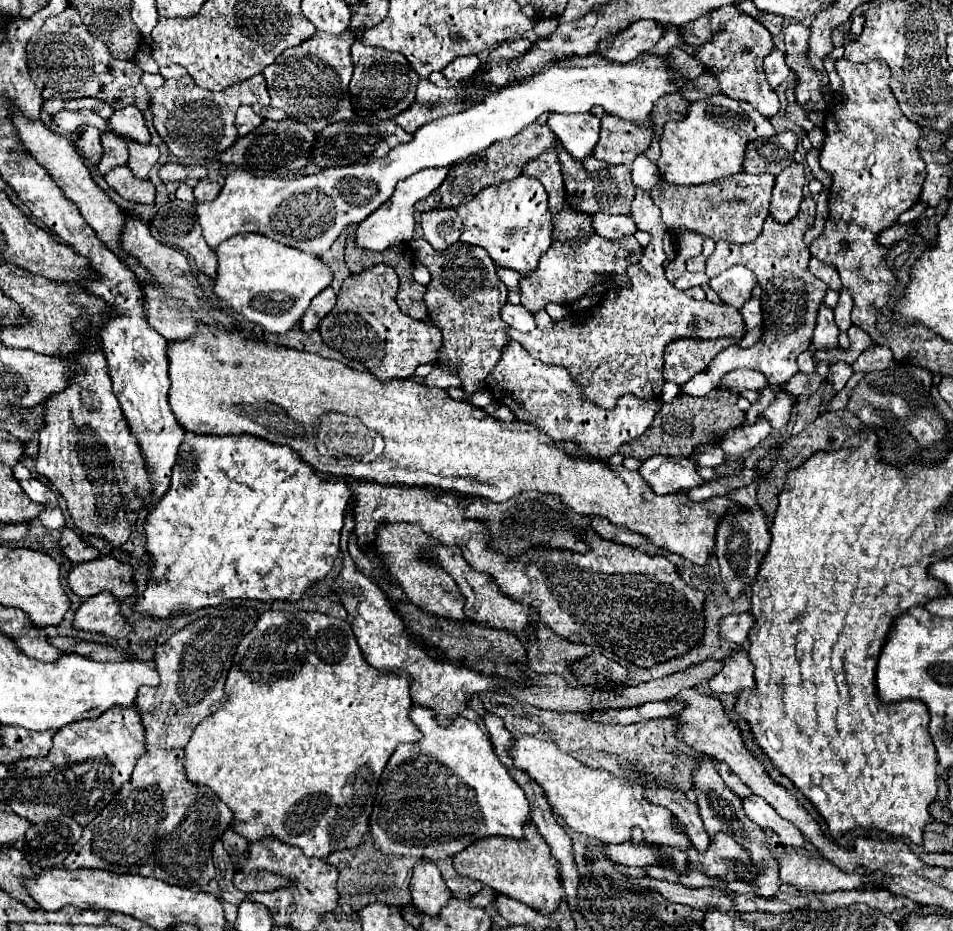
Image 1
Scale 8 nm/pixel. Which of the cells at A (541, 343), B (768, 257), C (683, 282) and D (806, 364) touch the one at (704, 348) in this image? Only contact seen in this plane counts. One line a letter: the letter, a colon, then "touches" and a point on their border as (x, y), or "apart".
A: touches (698, 337)
B: touches (710, 363)
C: apart
D: apart

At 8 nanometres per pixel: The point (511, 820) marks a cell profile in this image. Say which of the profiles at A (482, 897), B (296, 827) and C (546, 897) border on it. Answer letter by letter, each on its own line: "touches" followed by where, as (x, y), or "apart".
A: apart
B: touches (389, 759)
C: touches (495, 835)

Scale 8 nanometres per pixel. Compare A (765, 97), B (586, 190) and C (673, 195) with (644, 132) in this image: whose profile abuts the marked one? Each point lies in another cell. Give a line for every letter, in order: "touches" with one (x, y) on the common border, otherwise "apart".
A: apart
B: touches (619, 164)
C: apart

